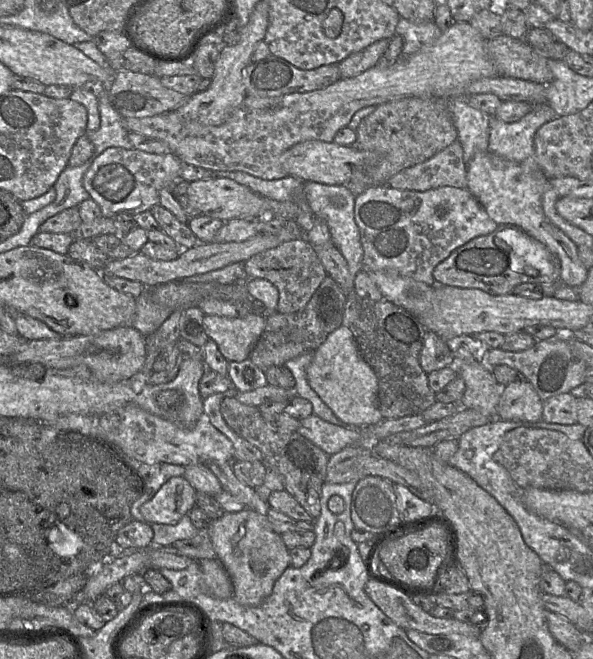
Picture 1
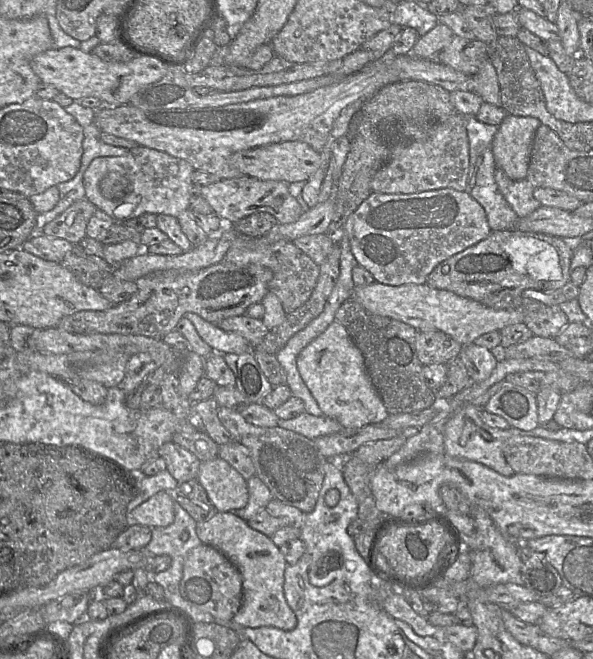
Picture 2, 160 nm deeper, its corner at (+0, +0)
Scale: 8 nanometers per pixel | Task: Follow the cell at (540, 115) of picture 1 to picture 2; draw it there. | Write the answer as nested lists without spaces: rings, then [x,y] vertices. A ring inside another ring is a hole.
[[[496,168],[495,182],[519,218],[526,217],[541,207],[540,202],[533,196],[535,188],[526,178],[513,180],[502,169]]]

